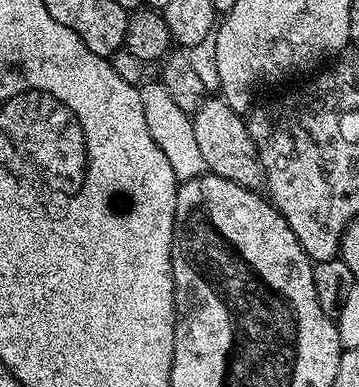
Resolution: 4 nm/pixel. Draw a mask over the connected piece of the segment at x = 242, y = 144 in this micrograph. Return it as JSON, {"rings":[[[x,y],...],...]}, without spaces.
{"rings":[[[207,96],[202,106],[192,114],[192,131],[196,131],[196,144],[200,146],[200,156],[209,172],[232,179],[232,183],[240,183],[240,187],[245,189],[258,191],[263,188],[264,174],[258,158],[258,146],[250,137],[246,117],[232,111],[221,96]]]}

